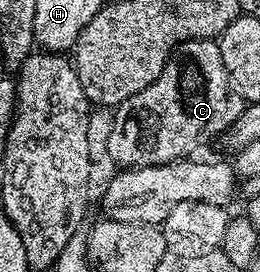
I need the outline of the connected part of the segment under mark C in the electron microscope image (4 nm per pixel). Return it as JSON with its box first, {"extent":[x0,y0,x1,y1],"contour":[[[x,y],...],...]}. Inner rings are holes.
{"extent":[108,38,244,168],"contour":[[[194,38],[175,46],[170,59],[164,64],[160,76],[148,84],[136,96],[128,96],[114,110],[114,127],[108,140],[108,158],[118,168],[166,165],[178,159],[189,159],[205,142],[225,134],[226,130],[240,116],[244,99],[234,91],[220,48],[213,38]]]}

